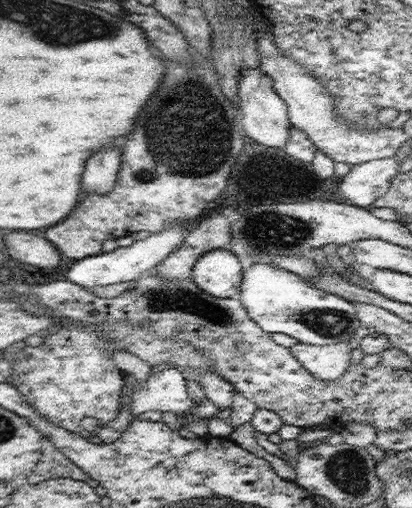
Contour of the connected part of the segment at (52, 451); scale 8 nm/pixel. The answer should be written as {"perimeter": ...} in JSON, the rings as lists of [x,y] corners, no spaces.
{"perimeter":[[[42,435],[42,457],[38,465],[32,470],[29,483],[34,485],[45,482],[52,478],[72,478],[86,481],[90,478],[78,467],[71,459],[68,459],[56,446],[49,440],[48,436]]]}

